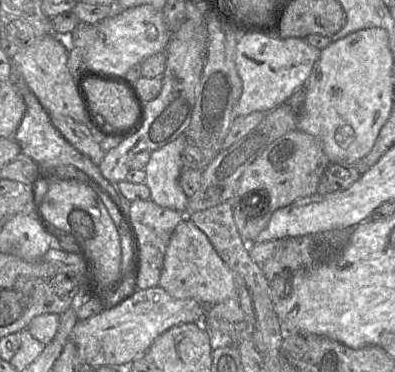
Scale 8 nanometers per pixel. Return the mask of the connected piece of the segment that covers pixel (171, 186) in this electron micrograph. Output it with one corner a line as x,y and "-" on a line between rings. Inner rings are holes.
185,134
163,147
150,152
144,168
144,183
150,191
150,200
155,204
170,208
186,216
188,197
180,185
182,171
181,153
189,143

